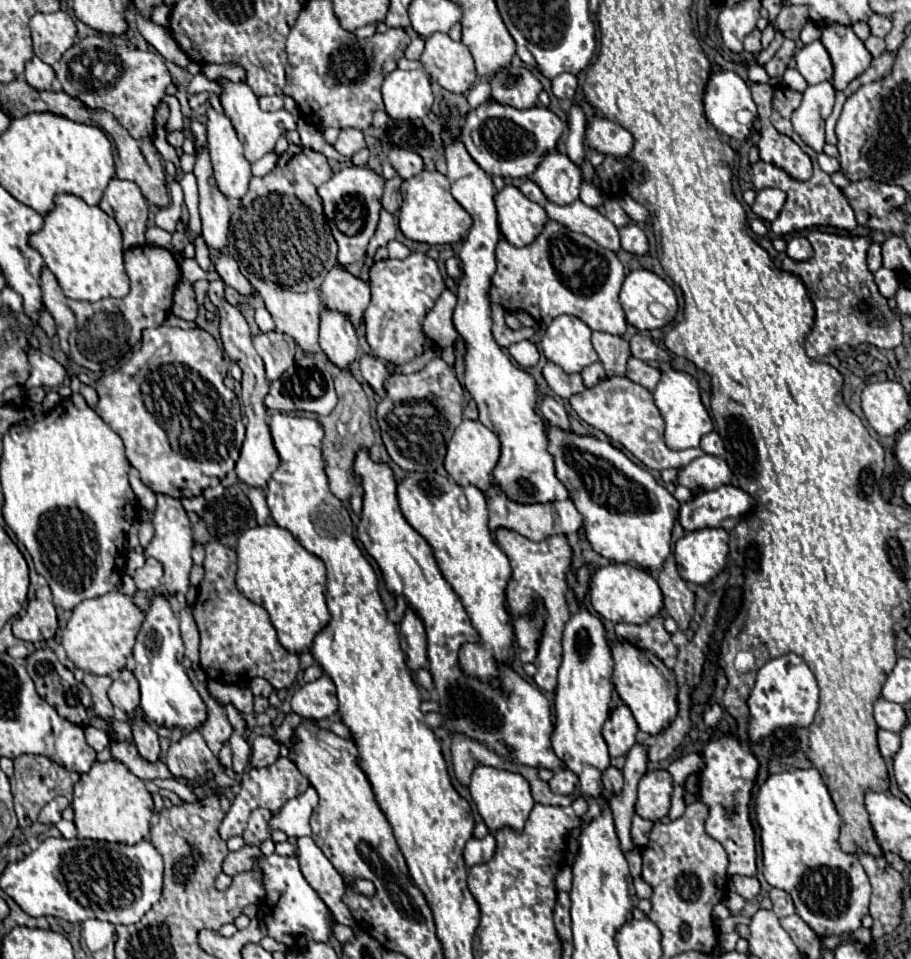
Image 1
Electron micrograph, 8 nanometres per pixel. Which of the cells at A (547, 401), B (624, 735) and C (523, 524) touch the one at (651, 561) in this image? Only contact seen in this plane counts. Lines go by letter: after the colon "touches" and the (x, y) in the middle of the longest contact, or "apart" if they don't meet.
A: touches (557, 426)
B: apart
C: touches (578, 512)

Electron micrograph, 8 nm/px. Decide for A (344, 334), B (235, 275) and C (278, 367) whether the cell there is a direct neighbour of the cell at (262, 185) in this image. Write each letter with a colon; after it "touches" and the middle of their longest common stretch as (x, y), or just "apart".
A: touches (318, 332)
B: touches (240, 271)
C: touches (288, 335)

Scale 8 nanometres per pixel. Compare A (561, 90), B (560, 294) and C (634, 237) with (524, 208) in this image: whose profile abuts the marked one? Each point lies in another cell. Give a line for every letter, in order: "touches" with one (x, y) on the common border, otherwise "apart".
A: apart
B: touches (525, 244)
C: apart

